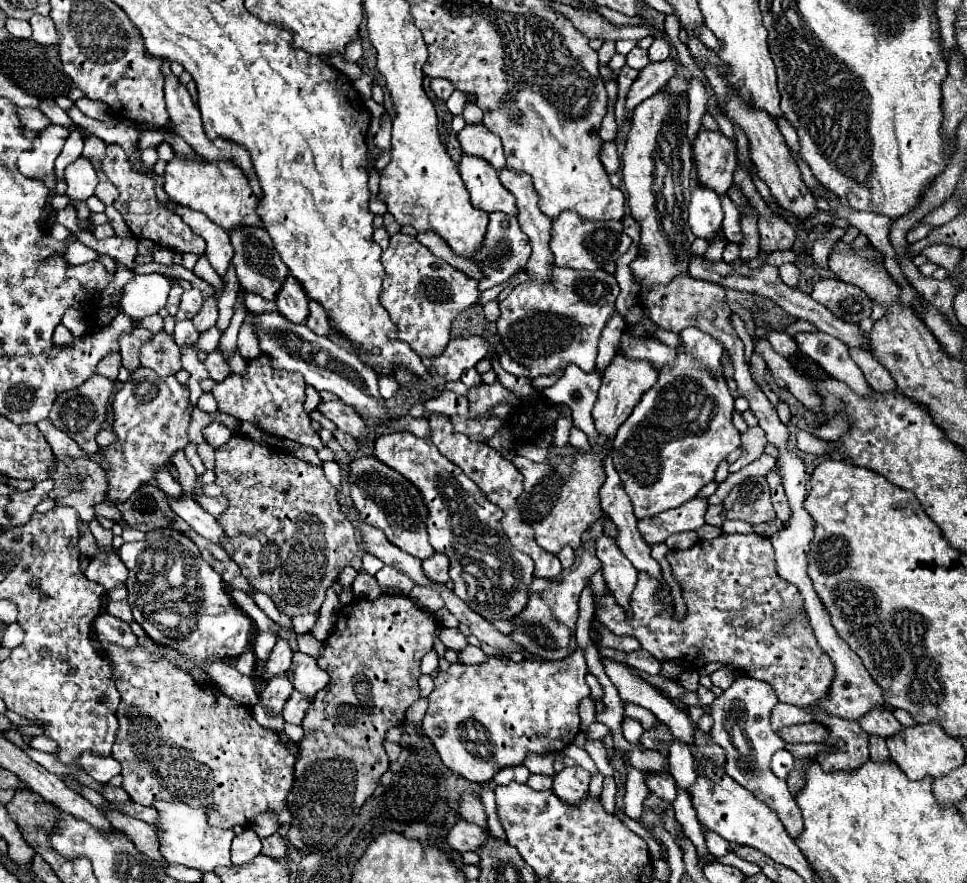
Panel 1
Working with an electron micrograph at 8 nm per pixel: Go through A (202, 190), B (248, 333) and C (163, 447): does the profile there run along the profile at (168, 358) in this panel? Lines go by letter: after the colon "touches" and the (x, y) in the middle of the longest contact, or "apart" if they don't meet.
A: apart
B: apart
C: touches (157, 373)

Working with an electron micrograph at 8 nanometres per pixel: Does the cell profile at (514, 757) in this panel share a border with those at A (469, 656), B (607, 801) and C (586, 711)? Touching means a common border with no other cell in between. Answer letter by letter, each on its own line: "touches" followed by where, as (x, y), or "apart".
A: touches (477, 663)
B: apart
C: touches (578, 710)

